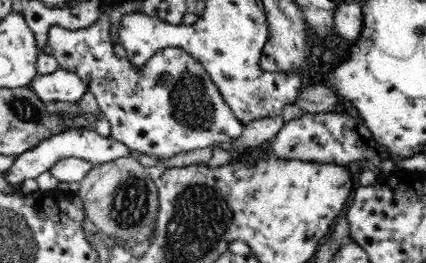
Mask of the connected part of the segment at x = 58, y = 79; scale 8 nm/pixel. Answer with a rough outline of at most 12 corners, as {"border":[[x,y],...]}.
{"border":[[58,68],[36,74],[30,88],[50,108],[77,103],[87,87],[77,73]]}

